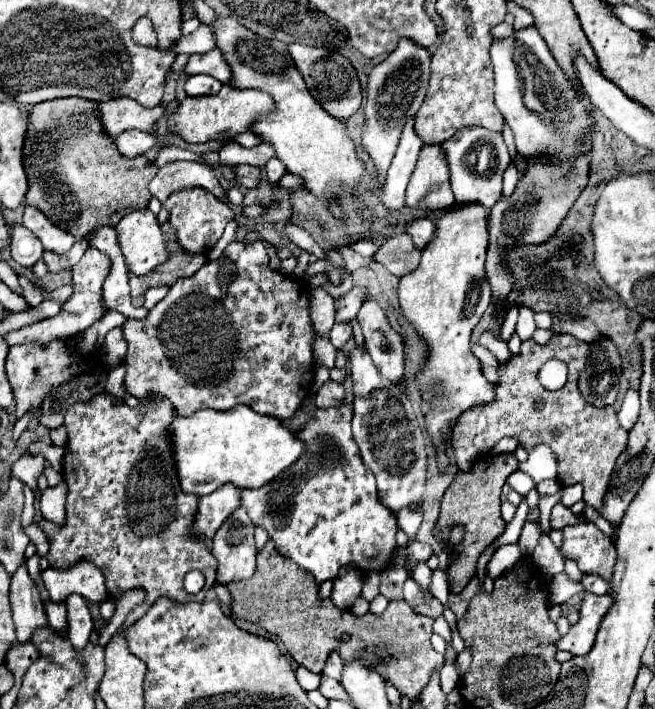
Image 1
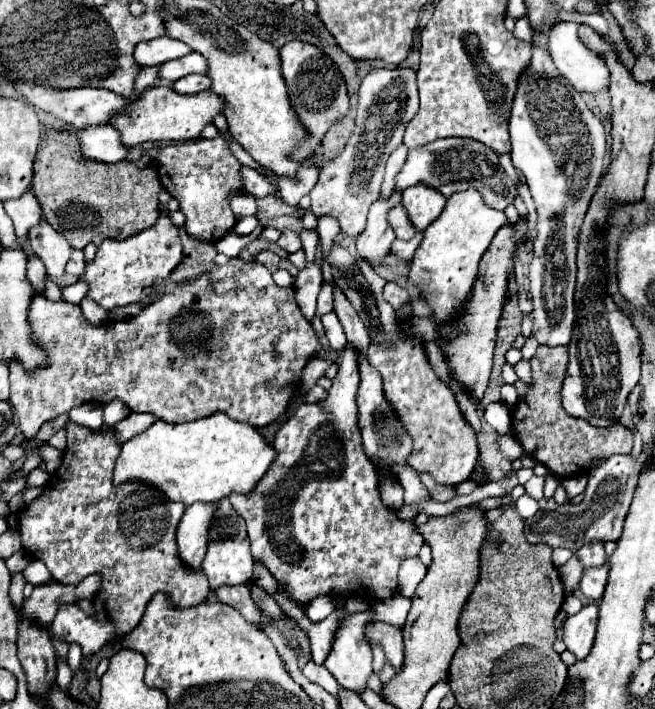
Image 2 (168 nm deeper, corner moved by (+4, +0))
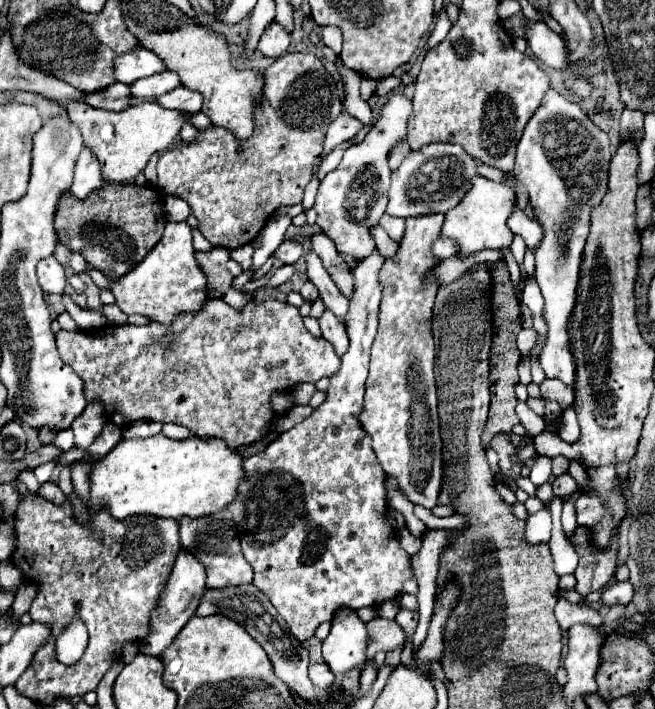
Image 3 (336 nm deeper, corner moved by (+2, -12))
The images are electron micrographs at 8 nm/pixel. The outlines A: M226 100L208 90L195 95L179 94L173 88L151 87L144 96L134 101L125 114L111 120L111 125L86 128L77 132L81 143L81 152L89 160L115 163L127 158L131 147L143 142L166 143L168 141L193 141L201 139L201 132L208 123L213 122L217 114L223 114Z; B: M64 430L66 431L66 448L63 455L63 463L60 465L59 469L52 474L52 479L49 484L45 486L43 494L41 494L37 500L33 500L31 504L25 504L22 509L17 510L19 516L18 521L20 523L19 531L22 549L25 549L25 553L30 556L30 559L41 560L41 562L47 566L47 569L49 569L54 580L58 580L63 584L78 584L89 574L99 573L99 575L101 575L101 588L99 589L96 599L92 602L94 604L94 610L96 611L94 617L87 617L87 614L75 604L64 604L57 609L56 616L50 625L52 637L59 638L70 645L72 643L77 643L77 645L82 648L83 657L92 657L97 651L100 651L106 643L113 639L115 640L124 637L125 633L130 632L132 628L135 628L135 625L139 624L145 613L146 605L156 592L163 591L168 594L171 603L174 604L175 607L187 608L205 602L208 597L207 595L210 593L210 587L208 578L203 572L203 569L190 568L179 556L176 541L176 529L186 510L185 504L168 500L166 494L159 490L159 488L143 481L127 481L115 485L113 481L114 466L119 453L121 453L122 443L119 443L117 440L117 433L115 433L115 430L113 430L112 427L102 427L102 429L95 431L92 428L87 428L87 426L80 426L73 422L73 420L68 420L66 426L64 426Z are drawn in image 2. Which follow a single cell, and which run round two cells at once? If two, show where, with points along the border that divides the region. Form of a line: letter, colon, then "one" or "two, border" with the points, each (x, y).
A: two, border (111, 126), (118, 131), (122, 140), (130, 148)
B: one

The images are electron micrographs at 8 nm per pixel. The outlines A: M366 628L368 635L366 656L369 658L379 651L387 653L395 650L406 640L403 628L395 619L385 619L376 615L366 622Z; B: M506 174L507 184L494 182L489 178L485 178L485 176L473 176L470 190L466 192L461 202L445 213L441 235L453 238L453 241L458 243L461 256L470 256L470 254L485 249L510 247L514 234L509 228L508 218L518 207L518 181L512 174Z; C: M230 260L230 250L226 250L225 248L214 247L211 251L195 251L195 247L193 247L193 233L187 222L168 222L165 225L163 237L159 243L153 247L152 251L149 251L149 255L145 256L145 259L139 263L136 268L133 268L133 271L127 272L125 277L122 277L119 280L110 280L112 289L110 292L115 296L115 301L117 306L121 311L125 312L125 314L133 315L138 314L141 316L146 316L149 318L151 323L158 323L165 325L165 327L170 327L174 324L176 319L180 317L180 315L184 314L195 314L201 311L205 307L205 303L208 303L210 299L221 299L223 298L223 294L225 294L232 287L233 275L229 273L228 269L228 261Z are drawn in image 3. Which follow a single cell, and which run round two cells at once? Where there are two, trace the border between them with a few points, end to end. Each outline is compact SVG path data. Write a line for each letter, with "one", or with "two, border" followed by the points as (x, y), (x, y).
A: one
B: one
C: two, border (196, 251), (194, 256), (205, 276), (207, 294), (210, 298)

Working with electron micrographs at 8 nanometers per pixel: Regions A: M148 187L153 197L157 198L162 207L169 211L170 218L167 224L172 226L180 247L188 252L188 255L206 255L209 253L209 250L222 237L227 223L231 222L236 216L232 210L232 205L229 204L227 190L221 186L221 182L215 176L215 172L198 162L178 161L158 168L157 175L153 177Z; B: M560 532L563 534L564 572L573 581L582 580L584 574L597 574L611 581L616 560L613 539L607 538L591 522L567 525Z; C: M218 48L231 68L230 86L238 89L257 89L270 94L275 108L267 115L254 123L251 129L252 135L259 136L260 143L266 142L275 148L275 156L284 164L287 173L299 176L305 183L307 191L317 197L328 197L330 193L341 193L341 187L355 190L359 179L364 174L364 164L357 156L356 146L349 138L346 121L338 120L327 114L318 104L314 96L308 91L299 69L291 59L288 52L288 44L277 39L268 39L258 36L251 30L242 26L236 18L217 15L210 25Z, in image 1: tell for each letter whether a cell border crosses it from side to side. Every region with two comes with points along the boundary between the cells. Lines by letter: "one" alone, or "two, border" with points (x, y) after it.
A: two, border (228, 203), (224, 203), (204, 187), (192, 185), (175, 190), (162, 204)
B: two, border (564, 557), (570, 556), (584, 573)
C: one

